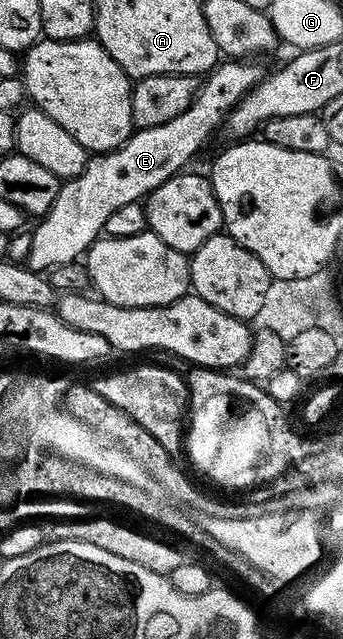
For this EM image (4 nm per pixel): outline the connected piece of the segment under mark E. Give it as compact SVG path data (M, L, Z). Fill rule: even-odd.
M222 61L205 76L196 97L180 117L164 121L152 129L138 129L115 151L94 153L76 177L65 180L58 188L52 209L37 220L38 228L31 234L31 249L24 266L39 273L49 272L65 263L77 263L105 232L108 217L123 205L145 200L164 181L179 174L182 167L221 128L226 115L245 94L264 78L258 61Z

